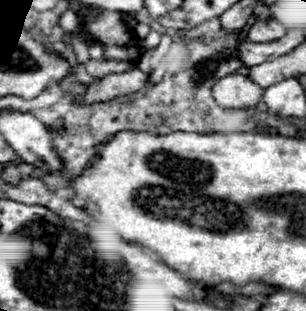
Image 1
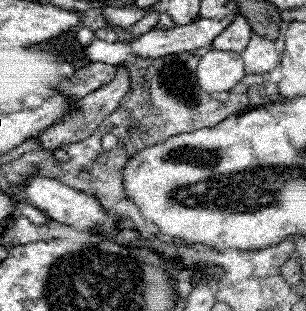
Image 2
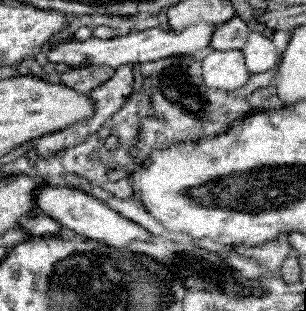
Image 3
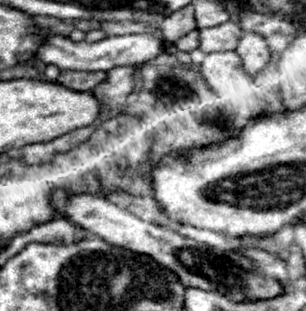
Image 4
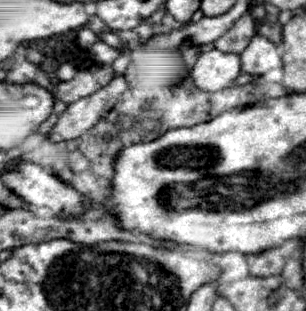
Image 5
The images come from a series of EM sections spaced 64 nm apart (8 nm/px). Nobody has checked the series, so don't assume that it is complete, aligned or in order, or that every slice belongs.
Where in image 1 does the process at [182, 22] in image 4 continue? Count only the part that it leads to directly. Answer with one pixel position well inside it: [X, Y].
[236, 21]

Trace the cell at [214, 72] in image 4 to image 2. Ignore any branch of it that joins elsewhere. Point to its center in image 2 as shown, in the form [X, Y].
[219, 71]

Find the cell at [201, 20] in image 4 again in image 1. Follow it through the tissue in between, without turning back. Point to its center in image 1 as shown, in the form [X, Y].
[270, 30]

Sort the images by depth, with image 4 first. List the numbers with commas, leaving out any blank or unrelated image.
4, 3, 2, 5, 1

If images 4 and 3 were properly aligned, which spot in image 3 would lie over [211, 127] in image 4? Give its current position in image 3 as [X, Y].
[206, 130]

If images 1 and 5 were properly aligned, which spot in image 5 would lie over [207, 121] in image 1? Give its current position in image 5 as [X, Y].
[193, 105]

